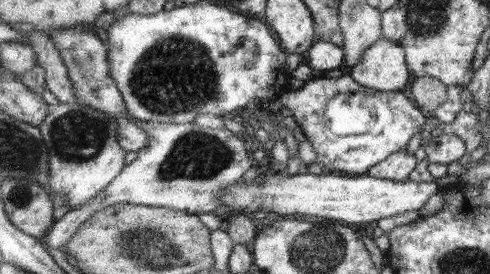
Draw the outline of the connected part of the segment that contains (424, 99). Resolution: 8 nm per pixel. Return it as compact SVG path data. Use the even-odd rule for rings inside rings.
M431 76L414 77L410 90L414 101L427 113L448 100L446 83Z

